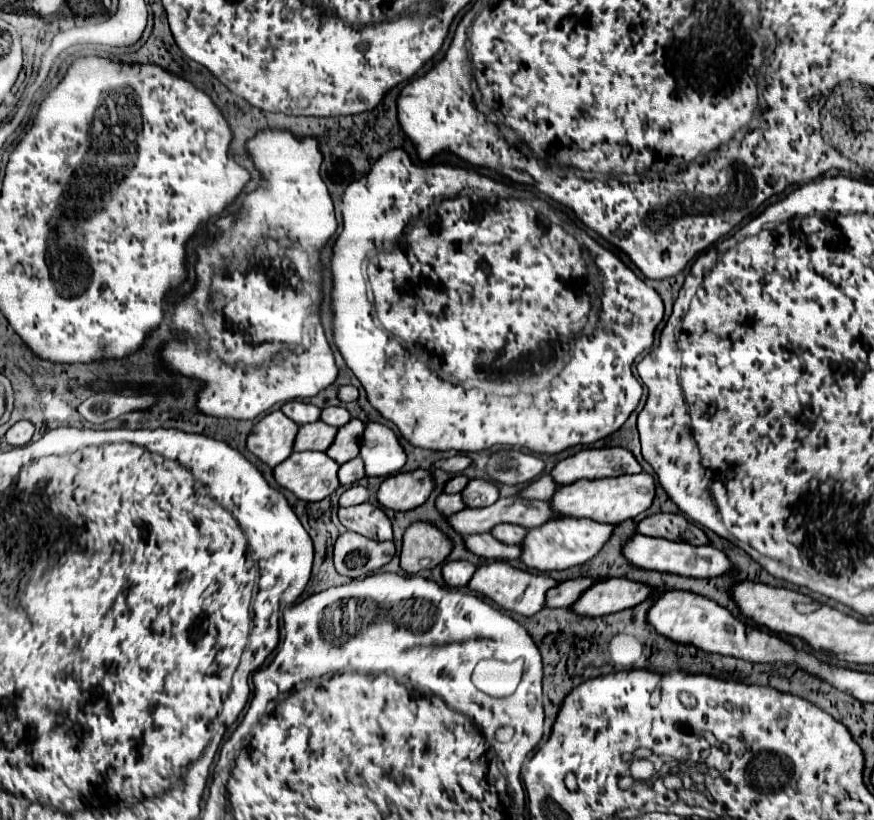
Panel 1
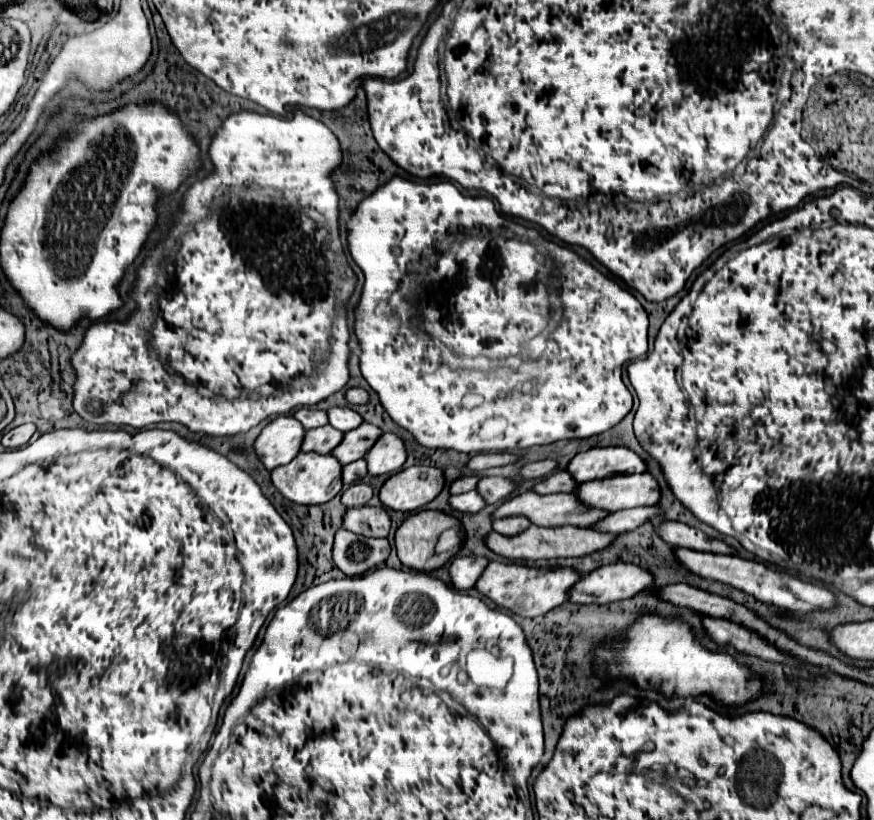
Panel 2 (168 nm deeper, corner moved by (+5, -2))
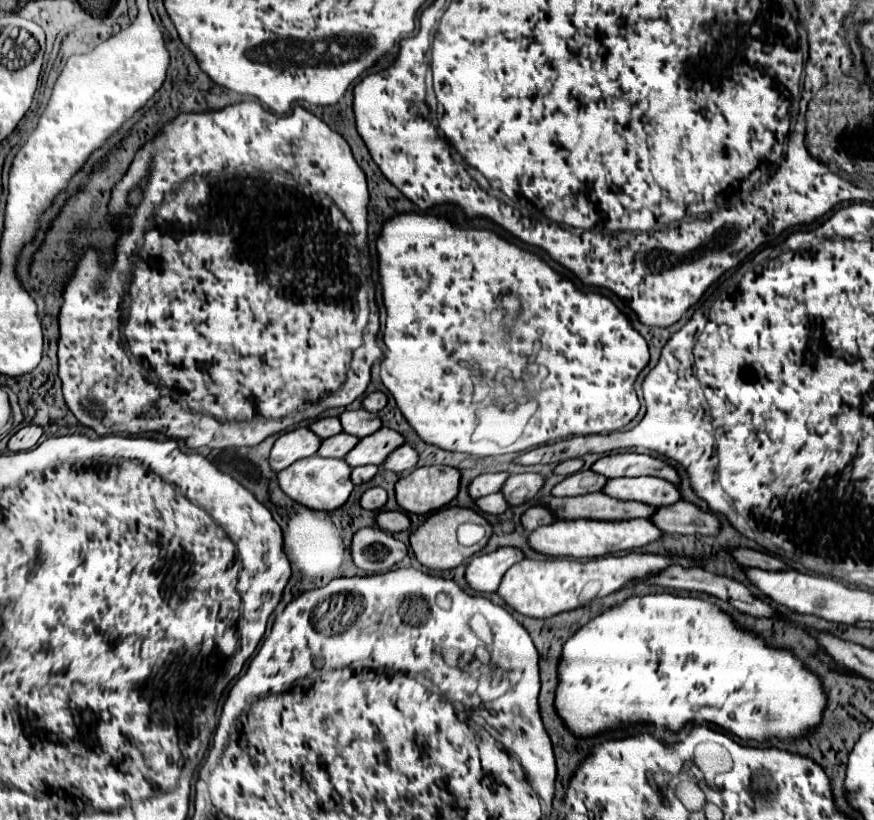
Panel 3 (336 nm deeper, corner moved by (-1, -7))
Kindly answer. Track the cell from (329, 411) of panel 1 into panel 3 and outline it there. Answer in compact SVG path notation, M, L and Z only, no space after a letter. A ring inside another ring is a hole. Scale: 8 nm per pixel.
M365 408L347 410L347 412L343 412L339 416L339 420L343 424L343 430L347 434L357 436L357 438L365 438L365 436L377 432L383 426L381 418L377 414L373 414L373 412L367 412Z

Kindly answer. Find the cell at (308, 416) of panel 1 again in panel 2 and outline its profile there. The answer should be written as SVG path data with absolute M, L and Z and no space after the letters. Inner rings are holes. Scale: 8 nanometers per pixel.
M297 409L293 413L293 417L305 427L305 429L315 429L315 427L321 427L327 423L327 413L325 411L319 411L319 409Z

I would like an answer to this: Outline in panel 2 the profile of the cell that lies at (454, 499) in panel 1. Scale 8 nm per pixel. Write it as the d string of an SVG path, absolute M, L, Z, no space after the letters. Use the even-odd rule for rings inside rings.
M467 491L461 495L451 495L449 505L461 513L477 513L485 507L485 501L479 497L477 491Z

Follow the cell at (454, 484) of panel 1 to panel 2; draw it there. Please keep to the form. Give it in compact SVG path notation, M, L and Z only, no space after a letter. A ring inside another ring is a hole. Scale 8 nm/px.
M465 475L465 477L459 477L457 481L451 483L449 493L451 493L451 495L455 495L455 493L467 493L467 491L475 489L477 481L479 481L479 475Z

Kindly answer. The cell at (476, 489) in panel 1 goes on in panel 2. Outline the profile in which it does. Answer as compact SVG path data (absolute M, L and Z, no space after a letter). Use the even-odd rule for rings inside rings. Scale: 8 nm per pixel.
M481 477L477 483L477 493L485 499L485 503L497 503L507 497L515 489L513 481L503 477Z

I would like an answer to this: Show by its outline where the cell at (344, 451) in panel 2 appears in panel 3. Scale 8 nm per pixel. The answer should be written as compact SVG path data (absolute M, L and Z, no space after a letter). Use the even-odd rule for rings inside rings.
M381 428L379 432L373 432L371 436L363 438L347 456L345 462L351 468L357 466L365 466L365 464L375 464L381 466L385 462L385 458L399 446L403 446L405 440L399 432L391 430L391 428Z

